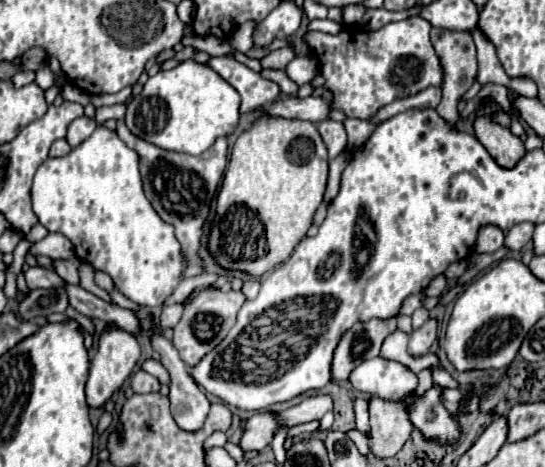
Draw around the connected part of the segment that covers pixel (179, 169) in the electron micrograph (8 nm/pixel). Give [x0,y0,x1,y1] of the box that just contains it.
[117,120,227,276]

